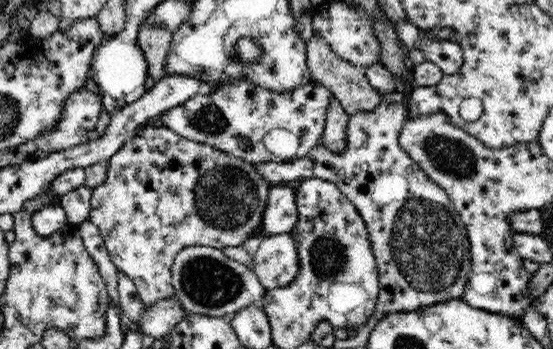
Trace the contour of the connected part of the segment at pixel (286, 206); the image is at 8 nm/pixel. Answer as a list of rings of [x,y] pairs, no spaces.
[[[273,185],[261,217],[261,233],[253,233],[251,239],[267,239],[273,235],[287,235],[295,227],[299,217],[295,205],[295,189],[285,185]]]

